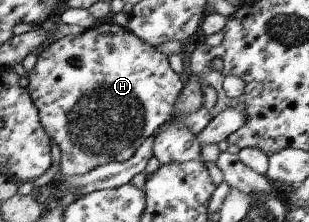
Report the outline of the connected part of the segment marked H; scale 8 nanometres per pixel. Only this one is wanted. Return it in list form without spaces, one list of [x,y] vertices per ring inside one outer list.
[[[108,20],[79,34],[49,41],[38,50],[34,67],[25,74],[23,86],[36,106],[48,141],[60,151],[59,171],[64,176],[83,174],[93,167],[132,157],[148,136],[171,119],[173,101],[183,86],[180,75],[168,67],[166,55]]]

